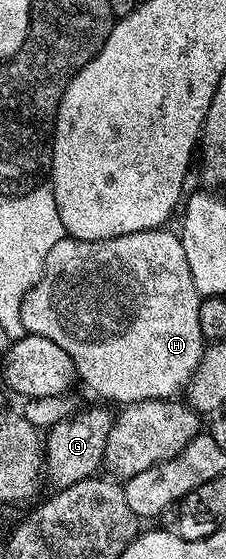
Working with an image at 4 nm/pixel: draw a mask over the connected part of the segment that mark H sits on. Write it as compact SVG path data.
M112 237L104 241L80 241L79 239L65 238L56 241L54 251L48 253L48 257L44 261L44 269L40 281L36 281L36 285L30 290L20 305L20 321L24 321L24 329L26 334L35 335L36 337L48 337L48 341L53 341L55 345L60 345L60 349L64 349L64 353L68 353L68 357L72 357L72 365L74 366L74 374L90 391L95 391L102 399L111 399L117 405L125 405L128 403L135 403L136 401L144 401L145 399L172 399L175 398L185 388L186 384L190 382L192 373L198 368L198 362L202 359L202 352L204 350L204 340L202 338L202 330L200 329L200 305L203 301L203 296L199 295L196 285L192 285L192 273L188 273L188 265L182 262L181 246L176 245L170 239L154 239L151 243L138 243L142 241L135 241L133 238L127 237L121 239L120 237Z

